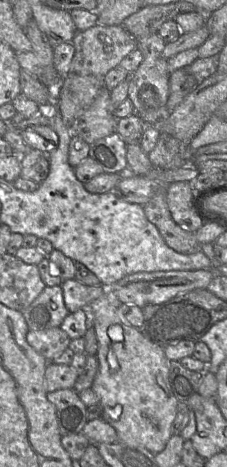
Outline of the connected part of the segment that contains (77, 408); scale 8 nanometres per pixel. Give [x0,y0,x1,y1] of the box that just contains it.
[47,389,87,436]

